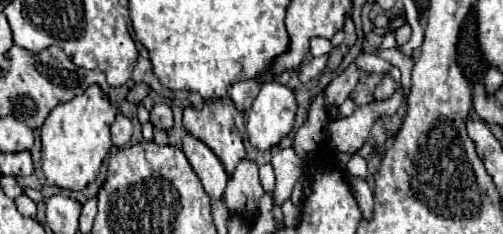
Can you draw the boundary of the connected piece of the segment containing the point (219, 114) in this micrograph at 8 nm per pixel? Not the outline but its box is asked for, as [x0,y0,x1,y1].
[184,98,246,174]

